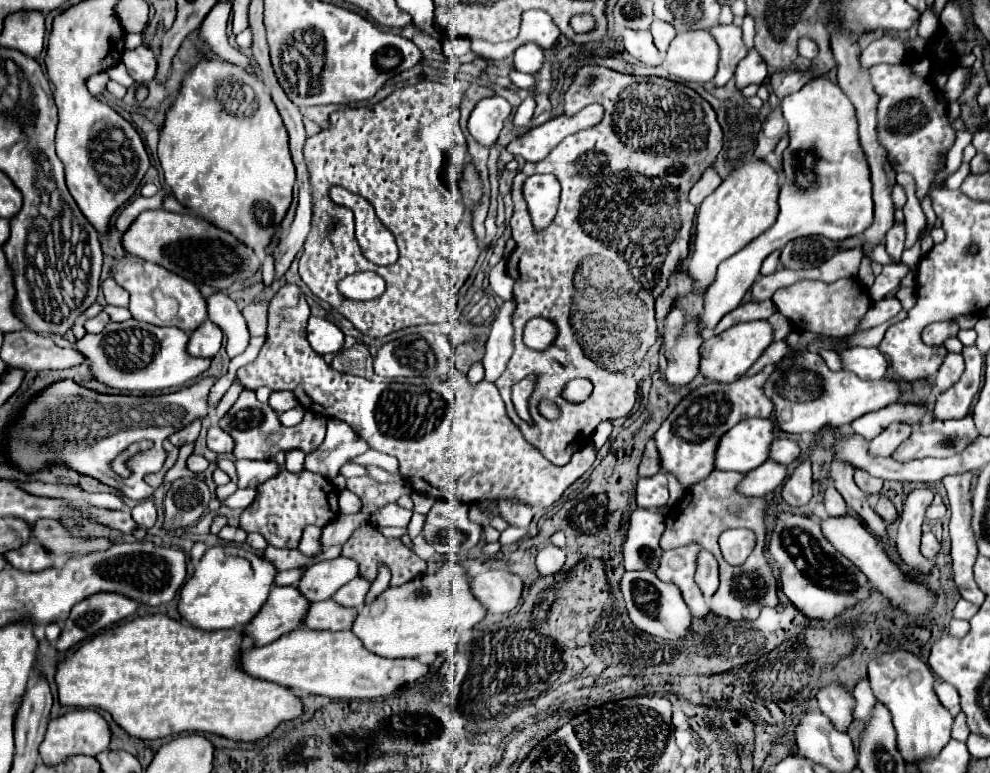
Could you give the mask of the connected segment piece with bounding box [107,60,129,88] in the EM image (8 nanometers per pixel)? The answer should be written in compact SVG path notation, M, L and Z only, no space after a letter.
M119 60L119 64L117 66L113 66L113 68L109 68L109 78L111 80L115 80L115 82L119 82L121 86L125 86L125 88L129 88L129 72L127 72L127 68L125 68L125 64Z

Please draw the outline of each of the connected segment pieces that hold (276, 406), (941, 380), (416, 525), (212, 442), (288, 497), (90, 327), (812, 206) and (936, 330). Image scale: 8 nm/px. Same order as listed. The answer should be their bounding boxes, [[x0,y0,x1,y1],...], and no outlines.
[[269,390,299,412],[937,352,965,392],[407,514,425,539],[207,426,233,454],[241,470,339,548],[83,312,109,332],[701,76,873,332],[923,322,959,344]]

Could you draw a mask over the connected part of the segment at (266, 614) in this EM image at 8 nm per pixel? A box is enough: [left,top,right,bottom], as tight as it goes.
[247,586,311,646]

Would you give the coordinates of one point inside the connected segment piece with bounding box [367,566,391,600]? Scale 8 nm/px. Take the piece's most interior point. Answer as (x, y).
(381, 582)

